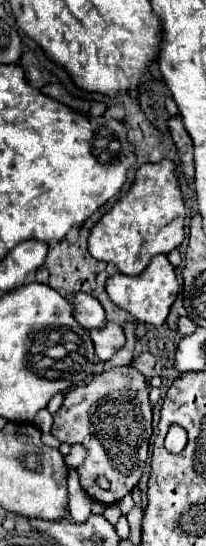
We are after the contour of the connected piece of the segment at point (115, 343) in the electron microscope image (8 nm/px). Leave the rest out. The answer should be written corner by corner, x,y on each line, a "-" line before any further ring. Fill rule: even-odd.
107,323
101,329
91,329
89,335
95,345
95,355
99,357
99,361
109,361
125,345
123,327
117,323

